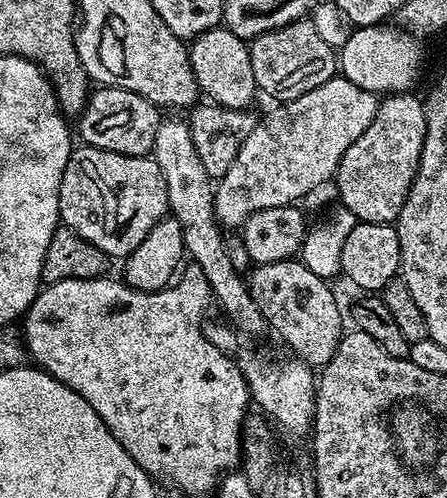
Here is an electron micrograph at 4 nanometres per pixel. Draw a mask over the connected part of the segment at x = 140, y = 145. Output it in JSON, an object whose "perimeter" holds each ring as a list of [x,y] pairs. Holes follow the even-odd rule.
{"perimeter":[[[98,87],[86,98],[86,105],[77,114],[76,133],[91,149],[103,149],[129,157],[144,157],[153,150],[156,131],[164,120],[159,106],[132,91]],[[159,113],[159,114],[158,114]]]}

